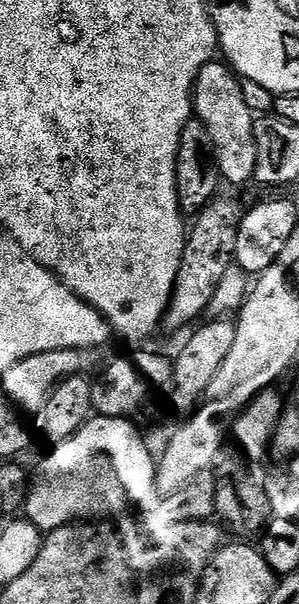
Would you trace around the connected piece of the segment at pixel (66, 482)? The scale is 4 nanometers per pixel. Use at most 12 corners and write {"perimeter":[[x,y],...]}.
{"perimeter":[[96,414],[31,477],[47,534],[153,495],[128,418]]}

